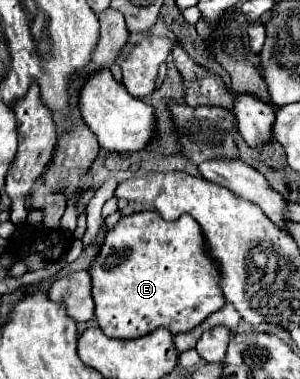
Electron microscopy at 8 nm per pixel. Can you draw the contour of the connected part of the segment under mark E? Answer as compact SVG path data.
M139 211L121 217L117 225L107 231L105 243L91 265L93 301L99 329L105 331L107 337L117 339L137 339L157 327L167 327L173 335L177 335L191 331L211 313L221 309L225 305L225 297L217 285L219 275L203 249L201 227L191 215L181 215L177 221L165 221L157 211Z

